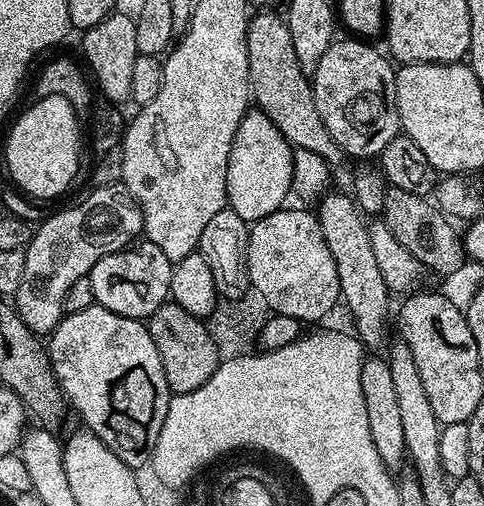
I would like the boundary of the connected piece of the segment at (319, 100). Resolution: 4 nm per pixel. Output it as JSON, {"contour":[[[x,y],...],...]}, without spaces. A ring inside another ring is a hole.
{"contour":[[[358,37],[339,38],[320,57],[320,65],[312,72],[312,86],[314,89],[314,104],[316,109],[320,109],[320,121],[324,121],[324,126],[328,133],[336,141],[336,145],[346,152],[351,160],[370,159],[381,156],[384,145],[392,141],[400,133],[402,122],[398,116],[398,106],[396,105],[396,67],[385,54],[381,55],[374,47],[369,47],[369,42]]]}

